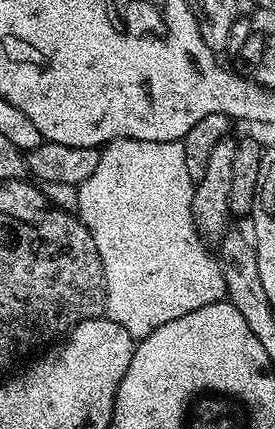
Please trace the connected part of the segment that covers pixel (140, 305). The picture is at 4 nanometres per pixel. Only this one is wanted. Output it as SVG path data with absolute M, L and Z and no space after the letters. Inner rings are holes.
M114 140L103 145L98 166L86 182L79 184L77 209L80 221L90 230L94 238L94 246L98 246L100 261L104 267L104 290L106 293L107 319L118 322L133 338L149 336L158 326L166 326L166 322L174 322L174 318L182 318L182 314L190 314L190 310L198 310L202 306L210 306L214 302L225 299L228 295L226 282L222 278L220 261L215 255L208 253L209 248L201 240L192 221L192 190L194 182L186 170L186 150L179 140L174 142L142 142L141 140Z

